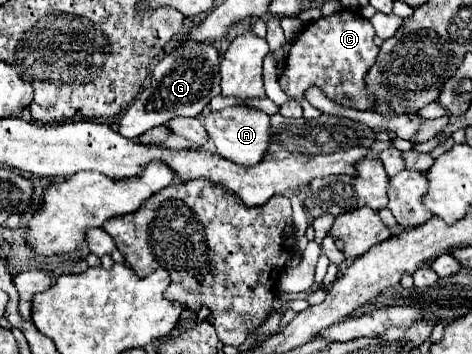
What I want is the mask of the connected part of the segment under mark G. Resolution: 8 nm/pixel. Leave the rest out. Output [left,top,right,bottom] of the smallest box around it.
[118,45,220,139]

